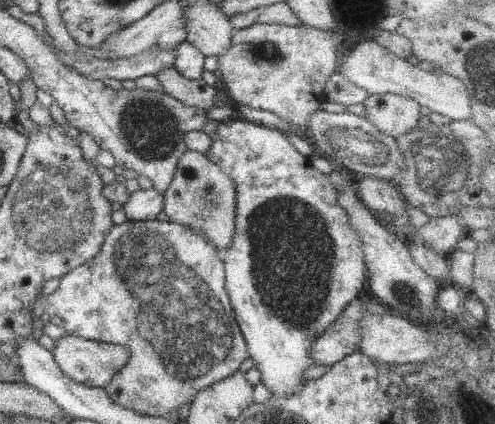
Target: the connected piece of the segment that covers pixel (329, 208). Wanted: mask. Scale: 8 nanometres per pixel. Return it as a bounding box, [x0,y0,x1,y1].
[205,117,366,400]

